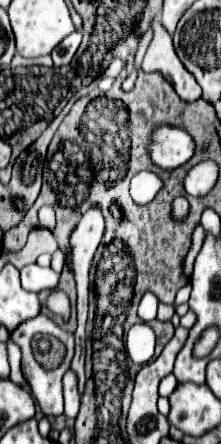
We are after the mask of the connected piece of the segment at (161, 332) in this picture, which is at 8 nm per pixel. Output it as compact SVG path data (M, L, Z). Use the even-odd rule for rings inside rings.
M154 320L154 322L150 322L150 326L154 328L154 332L156 332L156 352L162 352L162 348L166 346L166 342L174 336L174 328L172 328L172 324L170 324L170 330L168 330L168 324L164 324L164 322L158 322L158 320Z

